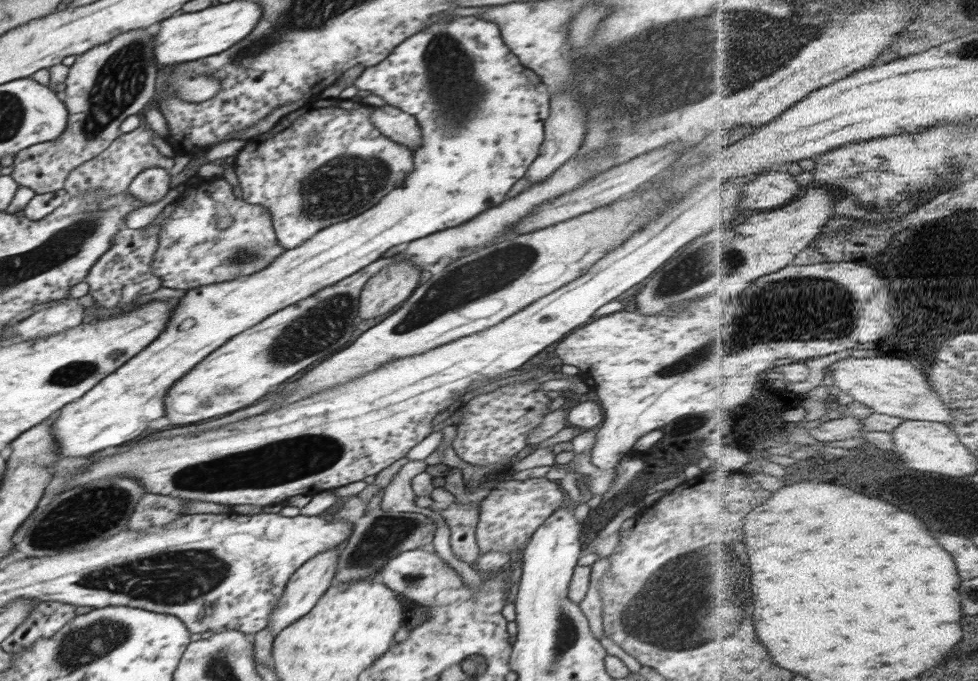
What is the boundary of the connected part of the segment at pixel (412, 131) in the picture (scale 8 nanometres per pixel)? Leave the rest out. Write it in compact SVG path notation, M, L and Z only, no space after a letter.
M392 105L374 108L370 120L384 136L413 152L421 147L421 130L414 116Z

